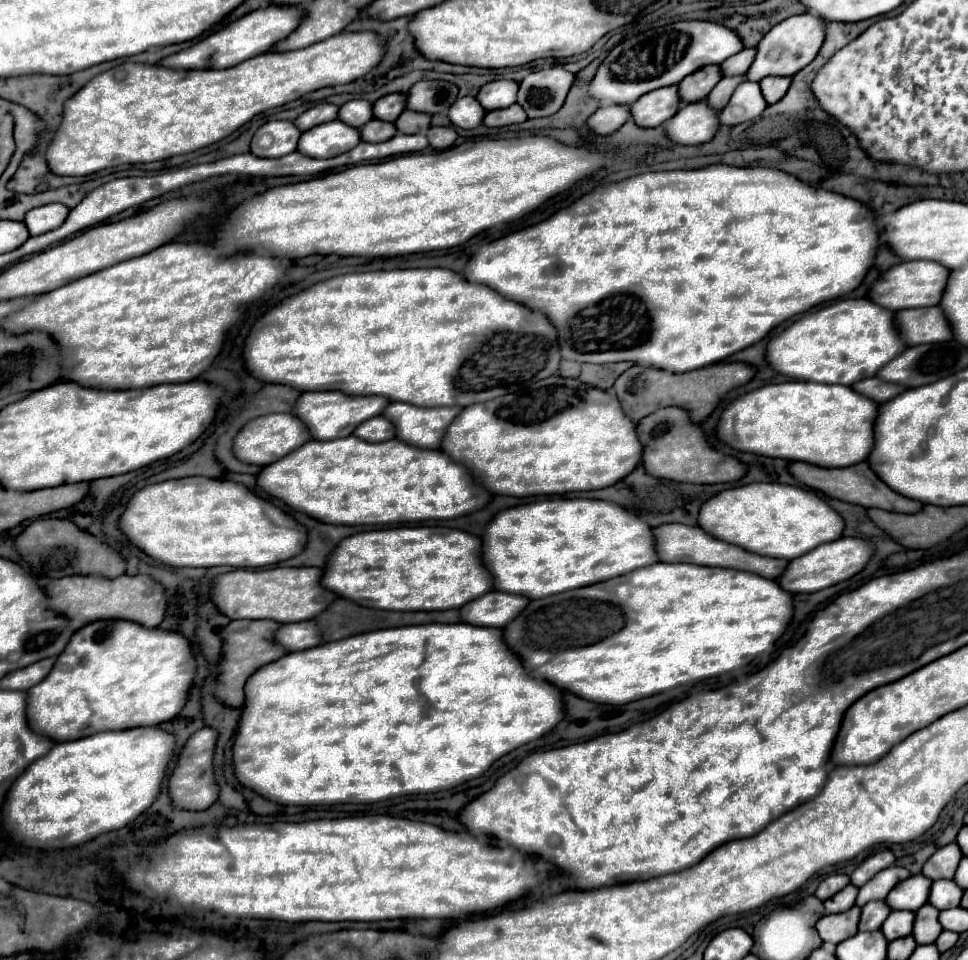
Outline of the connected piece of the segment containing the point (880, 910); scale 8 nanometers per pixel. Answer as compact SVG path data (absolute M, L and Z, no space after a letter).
M871 901L861 909L861 921L859 921L859 931L877 931L881 929L883 921L891 909L887 907L885 901Z

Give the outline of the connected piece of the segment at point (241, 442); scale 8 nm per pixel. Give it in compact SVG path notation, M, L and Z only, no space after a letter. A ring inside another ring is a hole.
M279 413L279 415L263 415L263 417L255 417L249 423L245 423L239 433L233 439L233 455L243 461L243 463L251 463L251 465L269 465L281 457L285 457L287 453L291 453L293 449L301 447L305 441L309 441L309 433L305 429L305 425L291 413Z

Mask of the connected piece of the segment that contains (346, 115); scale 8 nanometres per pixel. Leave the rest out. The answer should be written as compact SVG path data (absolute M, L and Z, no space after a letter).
M349 101L345 103L343 107L339 107L339 115L337 115L339 121L359 129L363 127L367 121L371 121L371 103L369 101Z

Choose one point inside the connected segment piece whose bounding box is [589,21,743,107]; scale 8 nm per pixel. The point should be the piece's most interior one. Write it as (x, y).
(658, 58)

